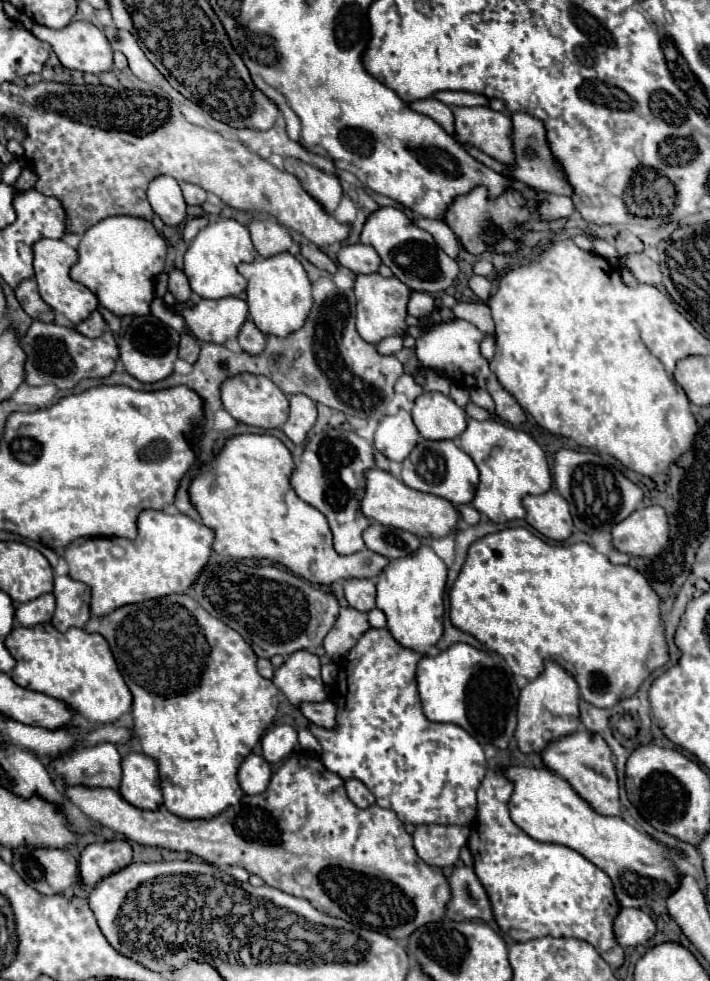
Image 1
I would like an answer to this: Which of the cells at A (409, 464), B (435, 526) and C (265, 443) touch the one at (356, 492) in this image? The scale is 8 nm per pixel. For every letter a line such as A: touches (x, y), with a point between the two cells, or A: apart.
A: apart
B: touches (365, 494)
C: touches (321, 514)

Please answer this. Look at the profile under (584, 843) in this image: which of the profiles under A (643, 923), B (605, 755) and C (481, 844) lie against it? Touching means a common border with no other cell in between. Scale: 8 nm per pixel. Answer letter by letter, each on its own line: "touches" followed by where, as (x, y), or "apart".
A: touches (632, 907)
B: touches (579, 795)
C: touches (553, 842)

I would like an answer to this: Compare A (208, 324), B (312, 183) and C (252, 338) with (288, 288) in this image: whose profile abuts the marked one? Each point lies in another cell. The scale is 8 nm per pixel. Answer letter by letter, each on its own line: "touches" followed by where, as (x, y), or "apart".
A: touches (247, 308)
B: apart
C: touches (257, 326)

